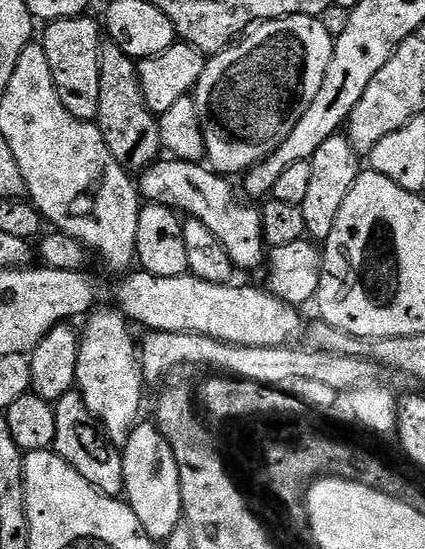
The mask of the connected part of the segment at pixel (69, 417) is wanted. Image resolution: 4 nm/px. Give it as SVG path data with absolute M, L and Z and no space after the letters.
M78 392L66 394L55 403L54 412L54 449L56 455L66 460L94 488L104 494L123 495L124 473L122 472L122 454L108 441L96 417L86 408L84 397Z

